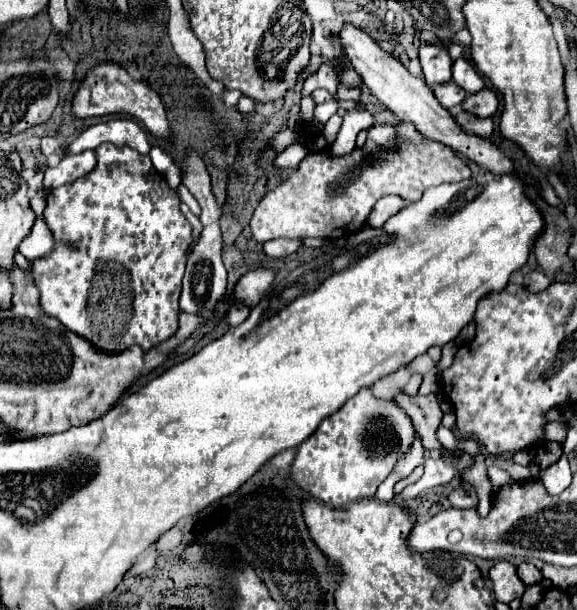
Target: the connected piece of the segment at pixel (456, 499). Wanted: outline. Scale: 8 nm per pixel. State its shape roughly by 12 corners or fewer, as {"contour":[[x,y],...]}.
{"contour":[[455,488],[447,498],[457,508],[477,504],[477,496]]}

